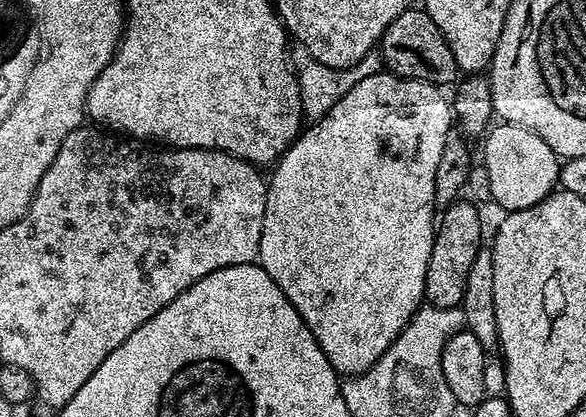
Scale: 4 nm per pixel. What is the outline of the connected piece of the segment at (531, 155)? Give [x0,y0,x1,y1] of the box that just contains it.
[481,123,561,211]

